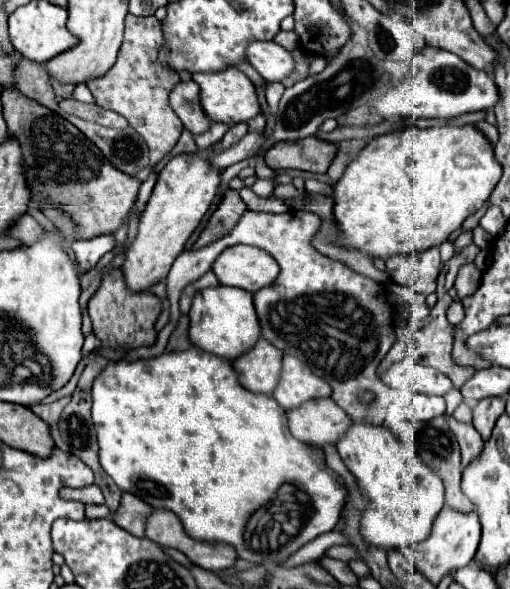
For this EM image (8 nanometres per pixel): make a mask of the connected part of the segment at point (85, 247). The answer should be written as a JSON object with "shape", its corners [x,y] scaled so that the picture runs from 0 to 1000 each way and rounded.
{"shape":[[[194,399],[171,409],[143,409],[143,426],[163,460],[175,460],[190,450],[190,443],[225,419],[225,399]]]}

